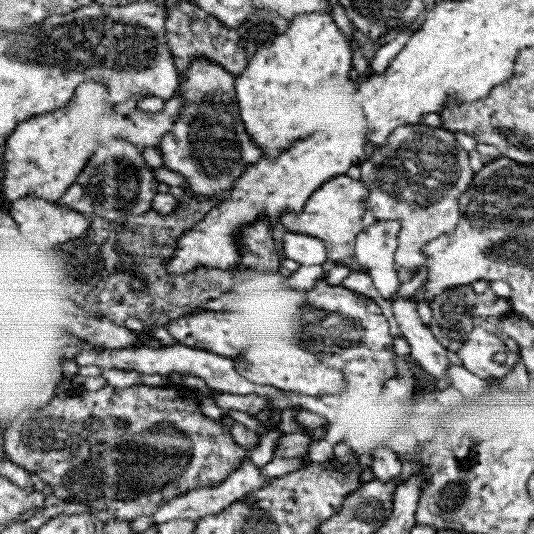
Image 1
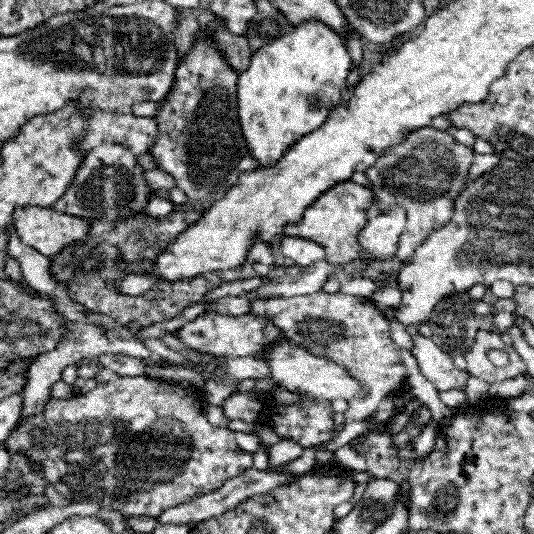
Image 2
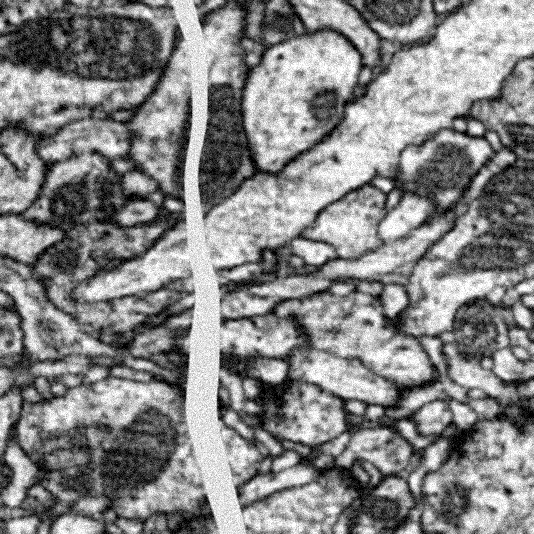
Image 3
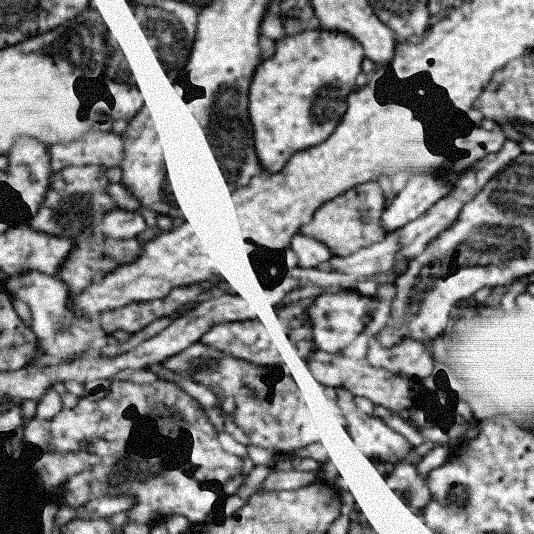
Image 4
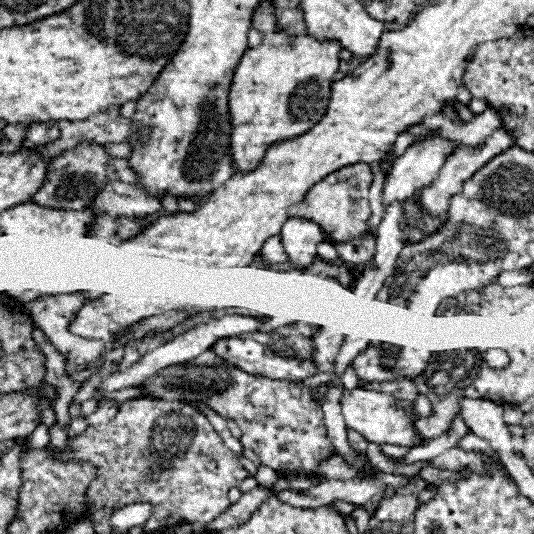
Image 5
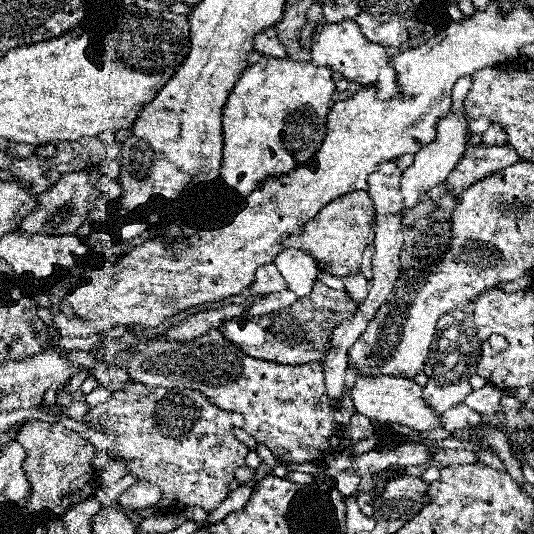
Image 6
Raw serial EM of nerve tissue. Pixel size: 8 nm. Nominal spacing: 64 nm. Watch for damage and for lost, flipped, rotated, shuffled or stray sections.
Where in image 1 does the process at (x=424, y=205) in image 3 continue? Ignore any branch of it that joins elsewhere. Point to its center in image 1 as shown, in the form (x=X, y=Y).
(x=375, y=247)

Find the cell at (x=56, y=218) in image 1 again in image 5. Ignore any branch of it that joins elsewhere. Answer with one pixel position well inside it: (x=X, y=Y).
(x=31, y=226)

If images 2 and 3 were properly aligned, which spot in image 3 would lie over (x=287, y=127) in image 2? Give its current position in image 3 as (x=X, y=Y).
(x=299, y=126)

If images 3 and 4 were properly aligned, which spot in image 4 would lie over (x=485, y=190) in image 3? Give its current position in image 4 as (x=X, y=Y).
(x=490, y=180)

